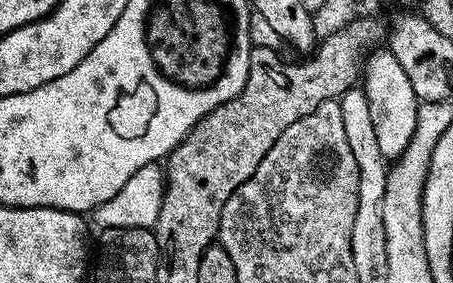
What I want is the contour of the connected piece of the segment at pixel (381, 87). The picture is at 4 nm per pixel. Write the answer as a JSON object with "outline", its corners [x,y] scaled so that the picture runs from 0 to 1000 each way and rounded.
{"outline":[[[828,166],[806,201],[795,307],[812,332],[812,378],[821,399],[821,445],[830,456],[839,544],[854,558],[892,544],[892,527],[909,488],[909,459],[918,459],[918,403],[927,357],[918,318],[909,318],[909,290],[901,290],[901,261],[892,261],[892,244],[883,219],[874,219],[859,166]]]}

